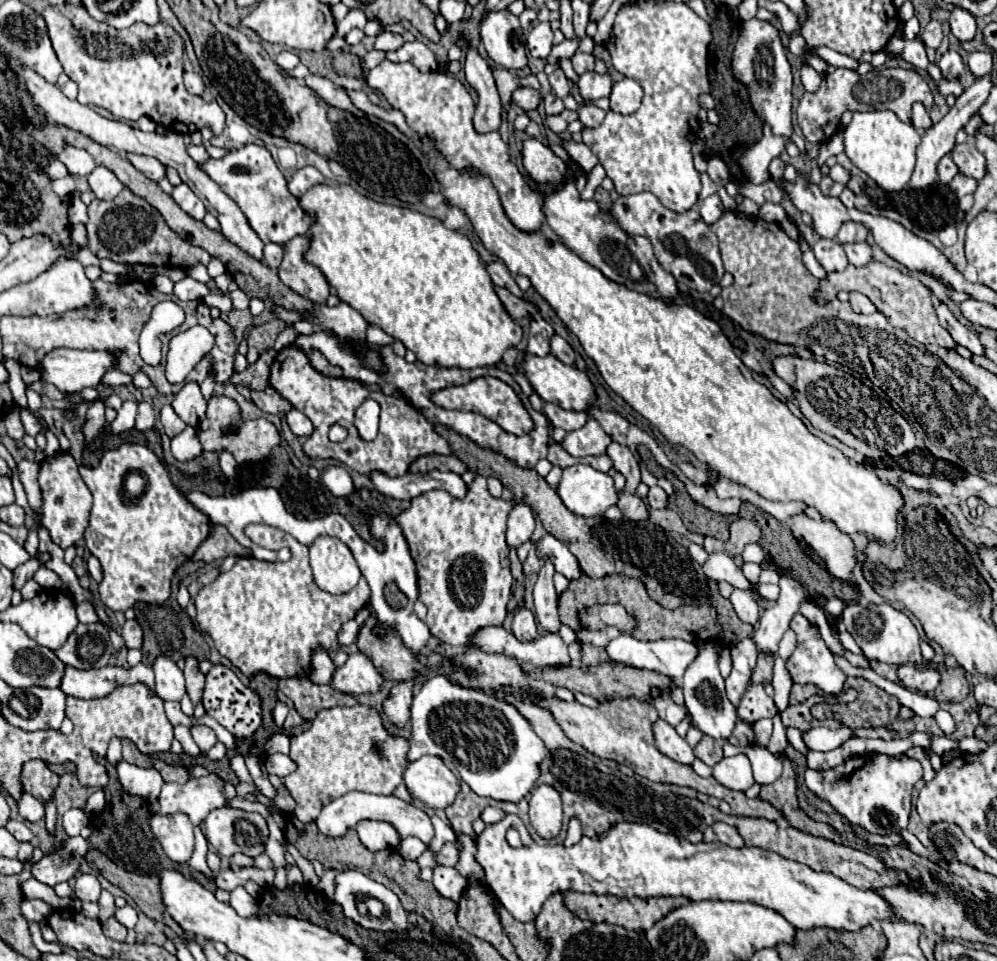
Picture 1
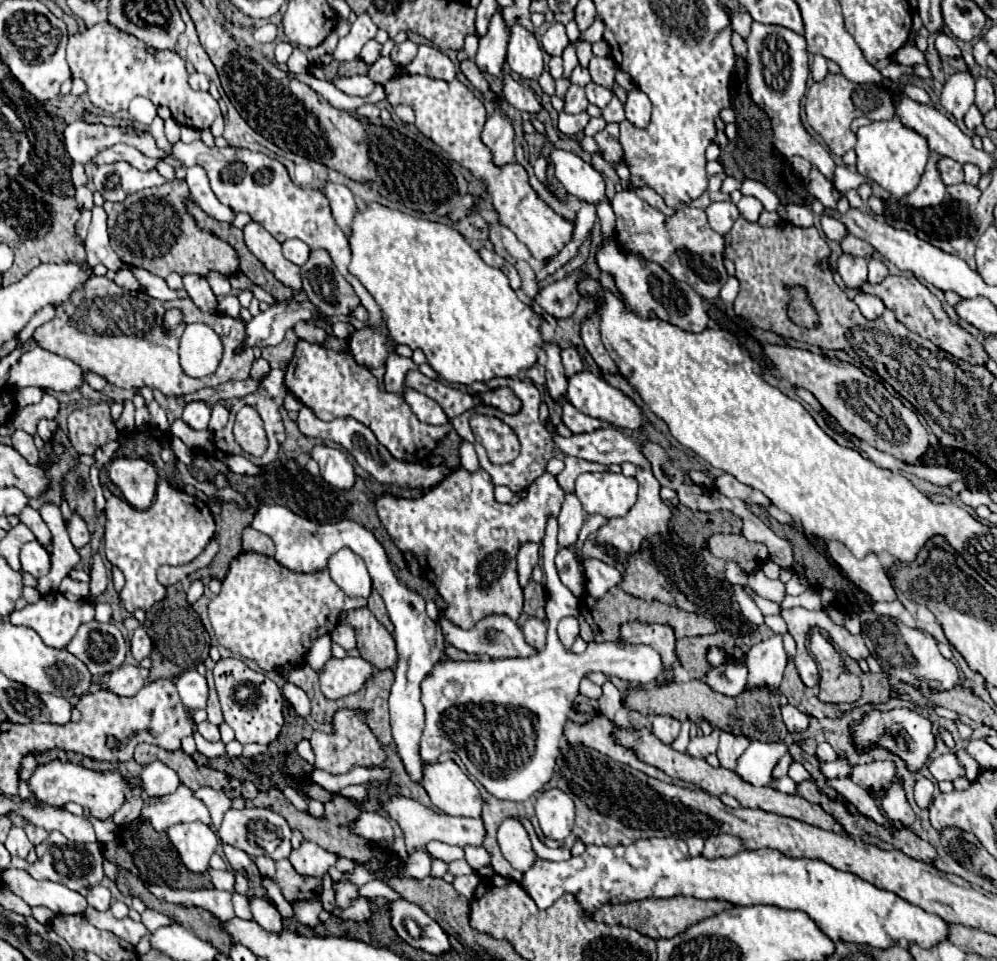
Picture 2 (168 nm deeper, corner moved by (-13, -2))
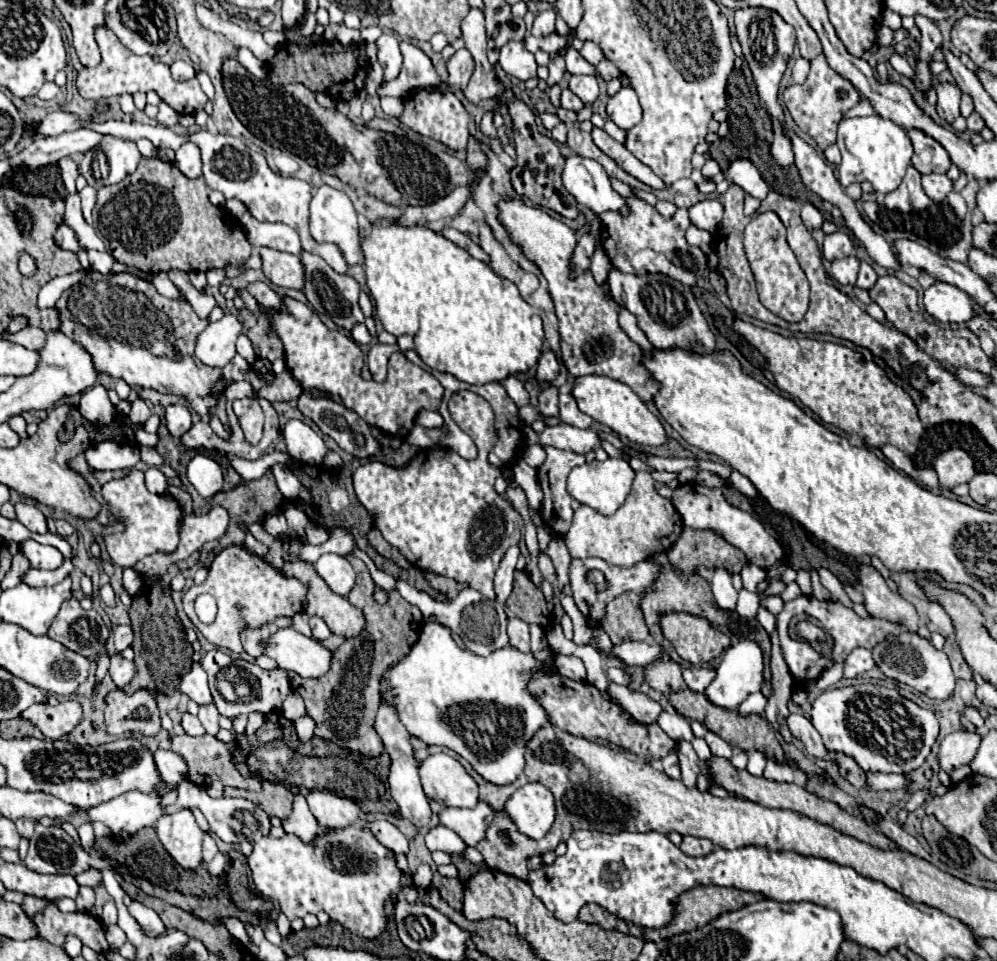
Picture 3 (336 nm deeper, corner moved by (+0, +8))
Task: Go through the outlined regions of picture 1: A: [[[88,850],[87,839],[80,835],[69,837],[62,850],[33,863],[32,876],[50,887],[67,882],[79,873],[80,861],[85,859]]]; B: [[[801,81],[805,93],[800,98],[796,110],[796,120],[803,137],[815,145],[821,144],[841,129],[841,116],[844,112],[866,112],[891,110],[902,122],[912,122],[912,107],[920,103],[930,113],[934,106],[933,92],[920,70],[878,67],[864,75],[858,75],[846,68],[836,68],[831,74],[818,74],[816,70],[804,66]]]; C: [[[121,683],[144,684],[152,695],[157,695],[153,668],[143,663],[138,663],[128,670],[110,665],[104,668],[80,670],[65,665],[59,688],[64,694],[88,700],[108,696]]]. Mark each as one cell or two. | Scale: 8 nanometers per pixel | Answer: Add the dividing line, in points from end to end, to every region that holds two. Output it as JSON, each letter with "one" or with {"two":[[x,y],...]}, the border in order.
{"A":"one","B":{"two":[[823,75],[814,91],[805,92]]},"C":"one"}

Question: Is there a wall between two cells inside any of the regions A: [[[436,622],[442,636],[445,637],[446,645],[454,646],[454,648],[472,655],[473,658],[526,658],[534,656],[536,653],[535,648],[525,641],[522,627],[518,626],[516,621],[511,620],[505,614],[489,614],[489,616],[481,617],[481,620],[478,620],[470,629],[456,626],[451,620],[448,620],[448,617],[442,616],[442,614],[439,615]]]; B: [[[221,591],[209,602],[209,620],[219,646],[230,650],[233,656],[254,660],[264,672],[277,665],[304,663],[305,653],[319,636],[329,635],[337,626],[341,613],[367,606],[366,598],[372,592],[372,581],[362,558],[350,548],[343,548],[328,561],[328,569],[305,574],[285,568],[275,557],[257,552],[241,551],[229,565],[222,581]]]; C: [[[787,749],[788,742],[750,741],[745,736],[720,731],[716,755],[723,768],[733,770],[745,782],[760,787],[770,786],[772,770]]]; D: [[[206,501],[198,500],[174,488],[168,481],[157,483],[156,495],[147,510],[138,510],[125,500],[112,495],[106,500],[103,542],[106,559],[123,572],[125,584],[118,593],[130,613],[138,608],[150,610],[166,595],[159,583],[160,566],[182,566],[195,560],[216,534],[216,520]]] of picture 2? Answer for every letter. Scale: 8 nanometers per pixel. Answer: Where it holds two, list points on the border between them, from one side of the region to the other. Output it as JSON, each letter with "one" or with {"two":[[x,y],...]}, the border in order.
{"A":"one","B":{"two":[[328,569],[332,581],[346,595],[365,598]]},"C":{"two":[[750,741],[738,757],[734,771]]},"D":"one"}

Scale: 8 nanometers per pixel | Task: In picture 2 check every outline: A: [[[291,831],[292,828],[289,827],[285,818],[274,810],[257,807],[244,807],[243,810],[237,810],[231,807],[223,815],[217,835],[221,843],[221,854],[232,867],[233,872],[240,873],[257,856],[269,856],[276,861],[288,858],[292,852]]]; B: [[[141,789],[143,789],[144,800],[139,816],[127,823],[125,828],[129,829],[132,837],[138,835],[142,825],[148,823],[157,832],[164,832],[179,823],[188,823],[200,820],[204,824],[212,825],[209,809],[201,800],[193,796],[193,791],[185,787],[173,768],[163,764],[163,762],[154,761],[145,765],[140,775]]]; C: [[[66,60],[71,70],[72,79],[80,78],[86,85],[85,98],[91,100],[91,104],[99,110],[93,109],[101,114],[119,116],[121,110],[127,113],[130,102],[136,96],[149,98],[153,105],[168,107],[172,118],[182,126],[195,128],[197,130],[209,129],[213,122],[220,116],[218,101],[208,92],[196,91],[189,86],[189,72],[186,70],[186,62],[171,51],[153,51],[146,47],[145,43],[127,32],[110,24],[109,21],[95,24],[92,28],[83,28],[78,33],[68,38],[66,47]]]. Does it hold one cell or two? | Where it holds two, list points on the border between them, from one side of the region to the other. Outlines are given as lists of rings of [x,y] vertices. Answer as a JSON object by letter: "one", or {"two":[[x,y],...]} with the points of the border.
{"A":{"two":[[221,844],[224,842],[234,845],[245,851],[252,858]]},"B":{"two":[[181,783],[173,791],[164,795],[152,797],[144,794]]},"C":"one"}

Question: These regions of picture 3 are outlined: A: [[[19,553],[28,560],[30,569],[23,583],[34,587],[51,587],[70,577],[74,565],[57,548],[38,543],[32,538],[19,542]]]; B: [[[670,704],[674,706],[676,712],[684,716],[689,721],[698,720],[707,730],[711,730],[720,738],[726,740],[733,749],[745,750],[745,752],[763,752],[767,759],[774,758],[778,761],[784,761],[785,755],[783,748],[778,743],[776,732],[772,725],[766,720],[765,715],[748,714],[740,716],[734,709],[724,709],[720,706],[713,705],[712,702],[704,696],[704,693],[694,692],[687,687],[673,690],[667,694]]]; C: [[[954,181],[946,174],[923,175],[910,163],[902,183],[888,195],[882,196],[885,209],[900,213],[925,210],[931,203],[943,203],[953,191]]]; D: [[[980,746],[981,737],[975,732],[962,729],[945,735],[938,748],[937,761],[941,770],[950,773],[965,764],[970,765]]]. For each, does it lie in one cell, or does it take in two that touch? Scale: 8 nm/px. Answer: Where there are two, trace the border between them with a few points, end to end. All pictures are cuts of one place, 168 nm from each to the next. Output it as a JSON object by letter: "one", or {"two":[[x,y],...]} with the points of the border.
{"A":{"two":[[64,558],[53,569],[31,568]]},"B":"one","C":{"two":[[923,175],[920,178],[920,185],[923,192],[932,201]]},"D":"one"}

